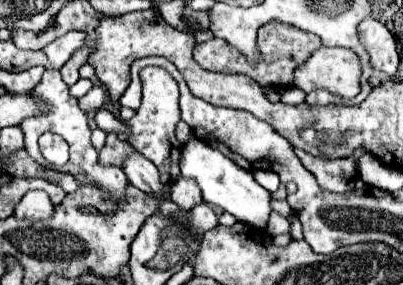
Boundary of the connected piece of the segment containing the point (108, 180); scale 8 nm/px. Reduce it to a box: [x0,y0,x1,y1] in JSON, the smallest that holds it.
[21,71,129,205]

